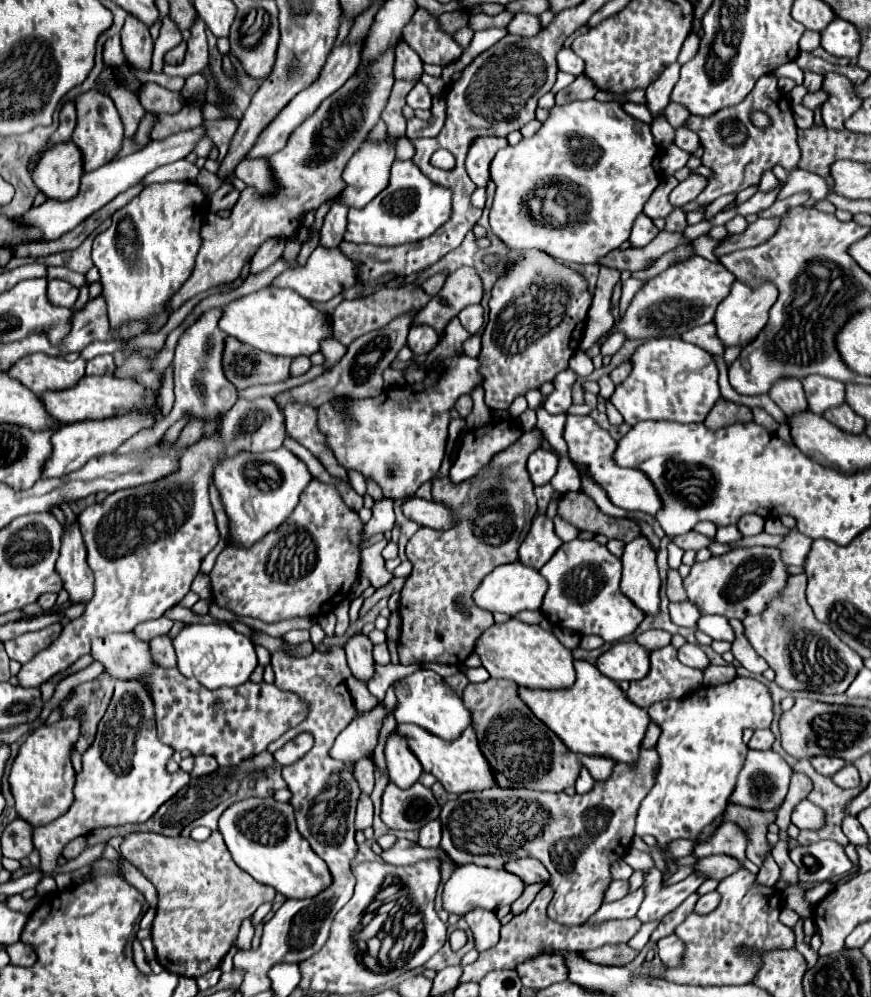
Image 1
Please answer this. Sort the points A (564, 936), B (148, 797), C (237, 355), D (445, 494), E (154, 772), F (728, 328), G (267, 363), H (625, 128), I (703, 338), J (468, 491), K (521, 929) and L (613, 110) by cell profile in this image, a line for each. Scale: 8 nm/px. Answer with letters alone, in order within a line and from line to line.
A K
B E
C G
D J
F
H L
I

